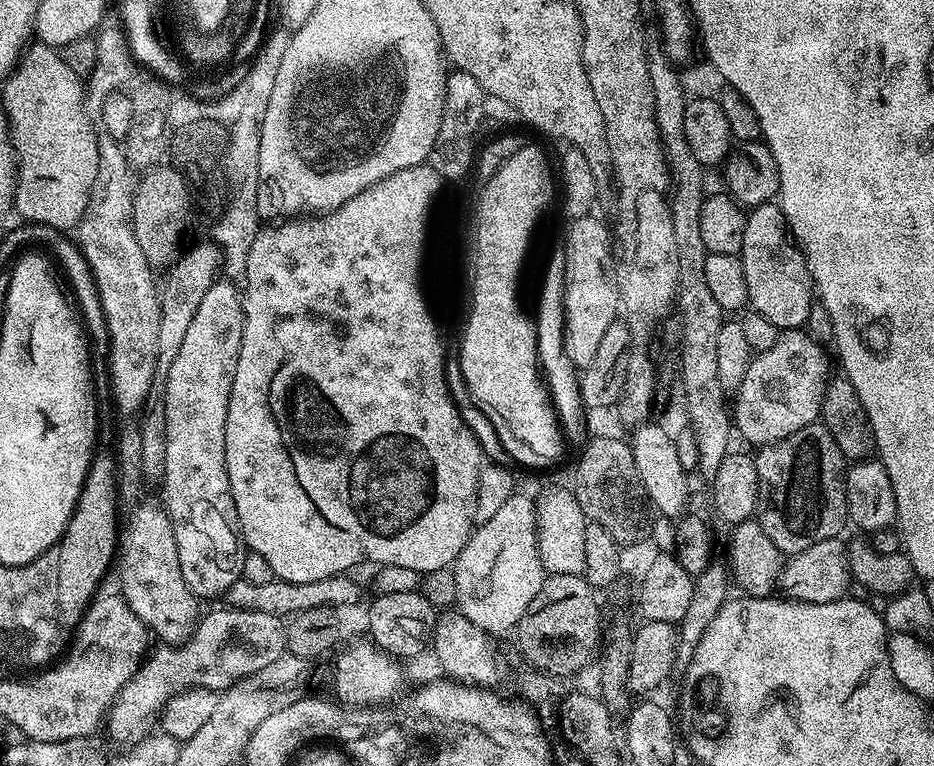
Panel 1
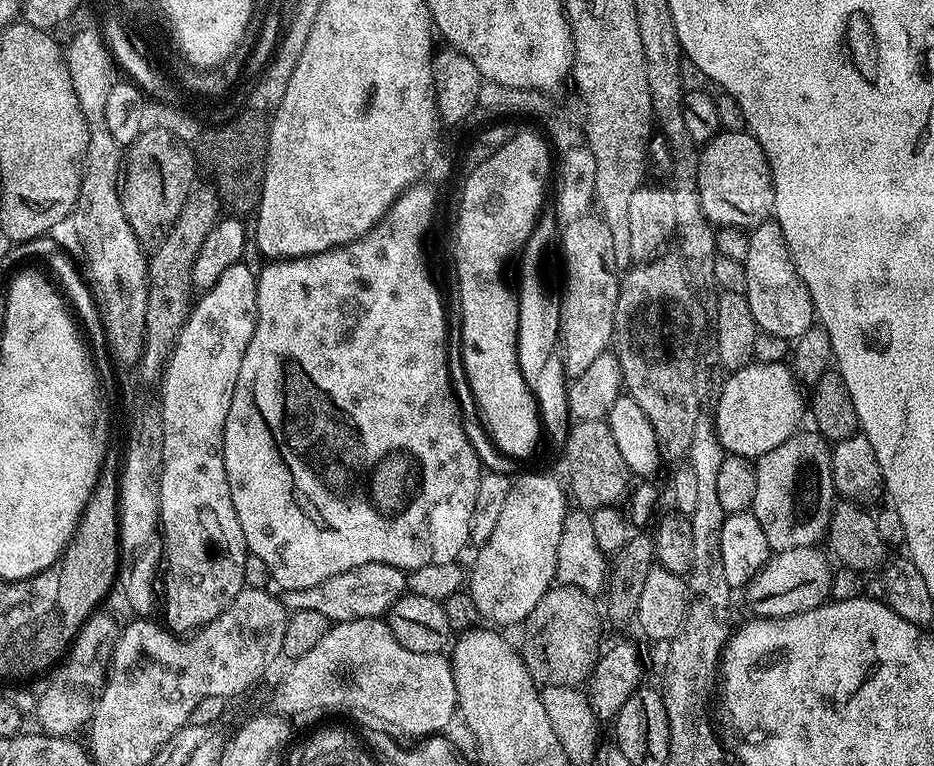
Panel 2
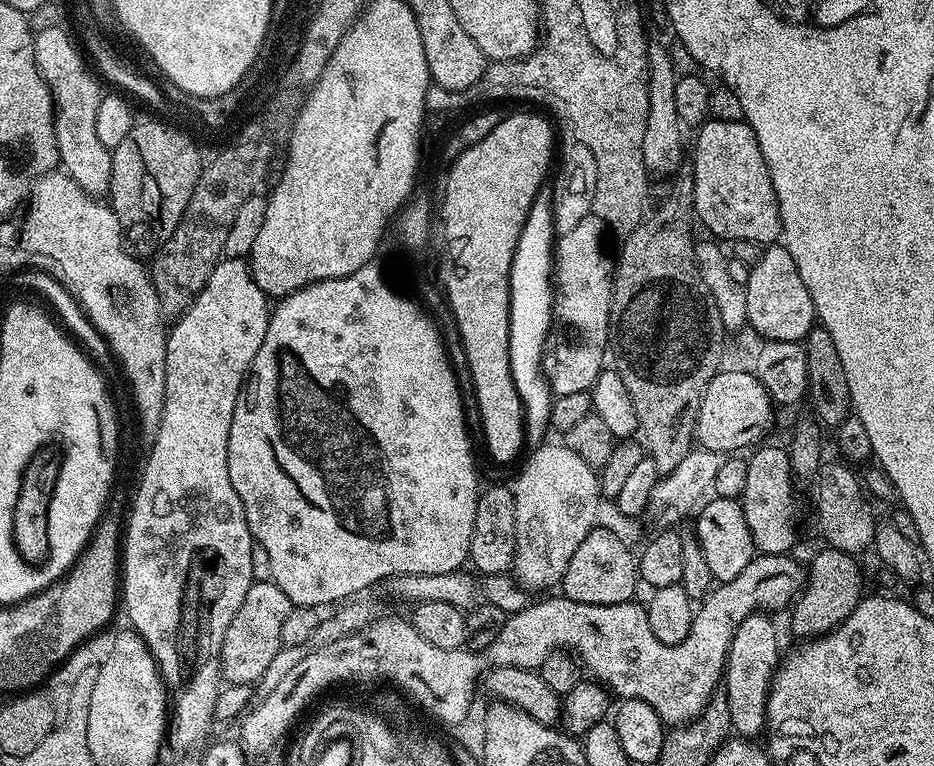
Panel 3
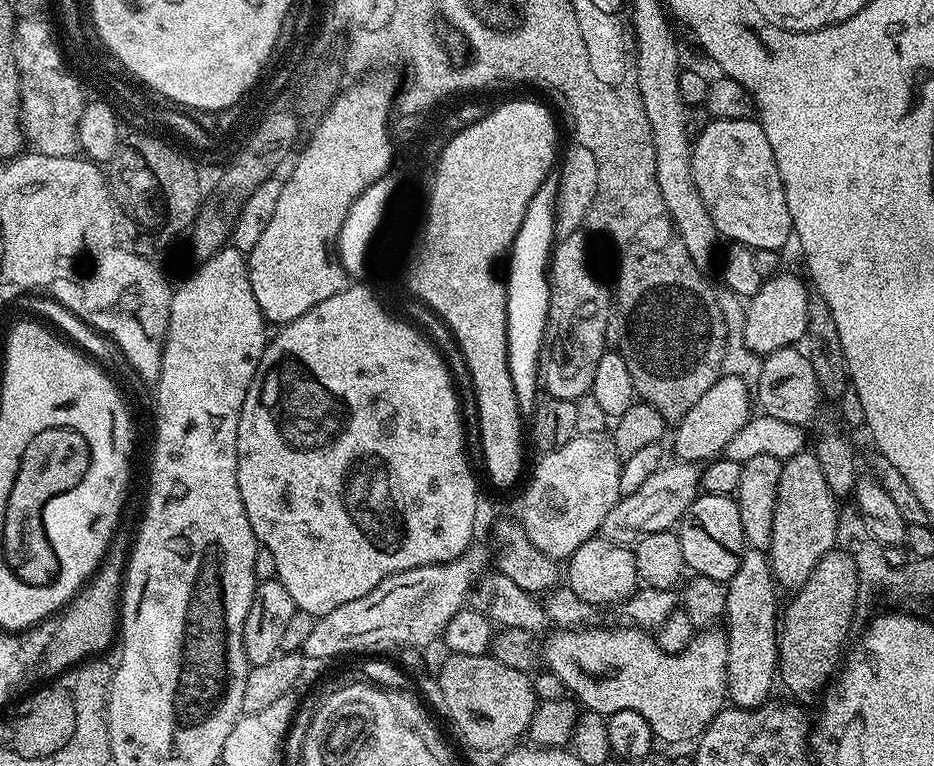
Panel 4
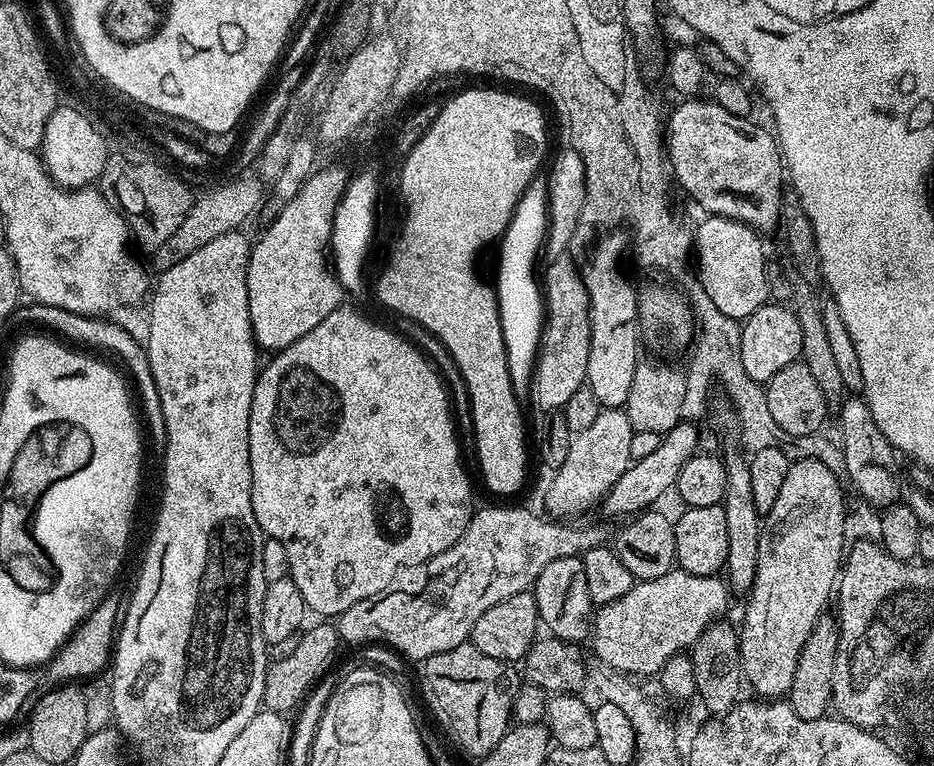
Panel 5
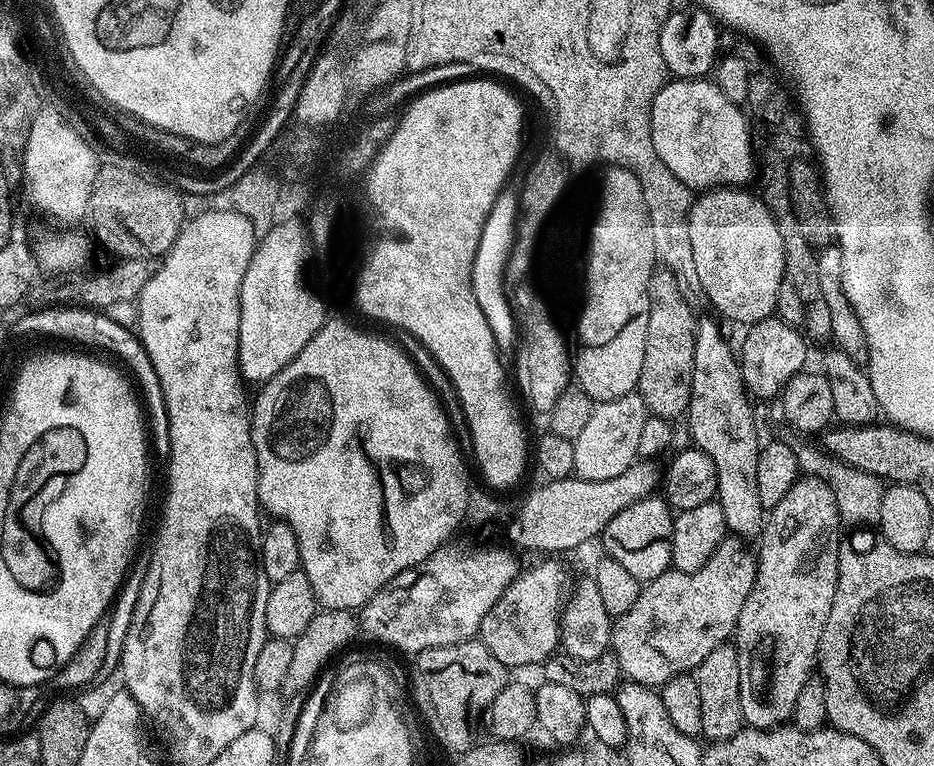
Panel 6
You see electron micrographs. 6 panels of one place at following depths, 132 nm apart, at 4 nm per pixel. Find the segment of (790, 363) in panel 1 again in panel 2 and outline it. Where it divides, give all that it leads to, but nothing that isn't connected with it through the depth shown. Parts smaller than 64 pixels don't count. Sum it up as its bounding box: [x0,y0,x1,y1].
[714,362,806,458]

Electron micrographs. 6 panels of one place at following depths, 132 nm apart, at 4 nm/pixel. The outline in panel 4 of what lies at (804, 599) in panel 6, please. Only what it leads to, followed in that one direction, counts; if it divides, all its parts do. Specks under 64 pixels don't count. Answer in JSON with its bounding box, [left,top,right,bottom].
[766,450,840,589]

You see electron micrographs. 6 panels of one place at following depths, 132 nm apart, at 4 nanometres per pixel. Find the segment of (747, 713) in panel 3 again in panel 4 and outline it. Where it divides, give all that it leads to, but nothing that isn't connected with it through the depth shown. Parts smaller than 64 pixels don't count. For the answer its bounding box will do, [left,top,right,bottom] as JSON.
[725,549,780,708]

